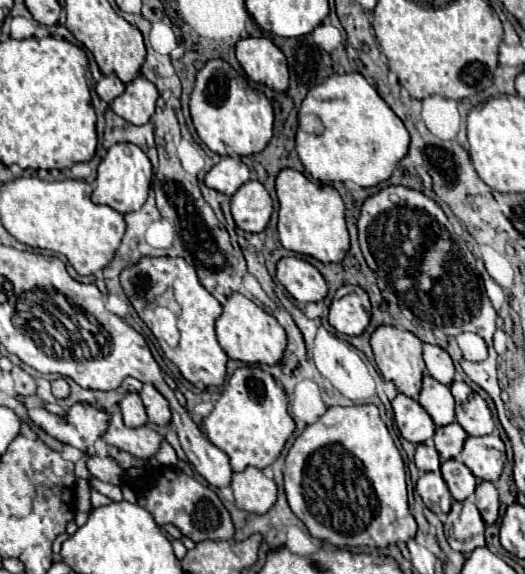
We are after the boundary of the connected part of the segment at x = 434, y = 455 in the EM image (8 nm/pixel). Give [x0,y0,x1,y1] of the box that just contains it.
[415,442,439,472]

